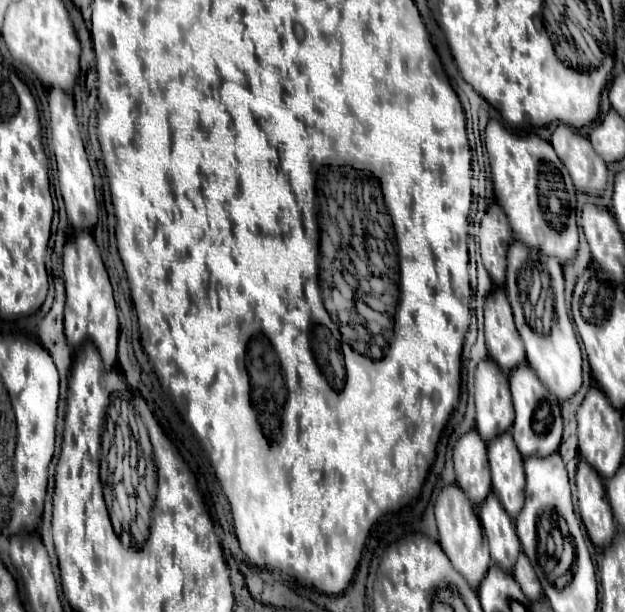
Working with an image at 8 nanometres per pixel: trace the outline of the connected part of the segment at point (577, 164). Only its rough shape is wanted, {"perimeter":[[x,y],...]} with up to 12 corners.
{"perimeter":[[558,125],[550,139],[578,191],[602,193],[606,161]]}

